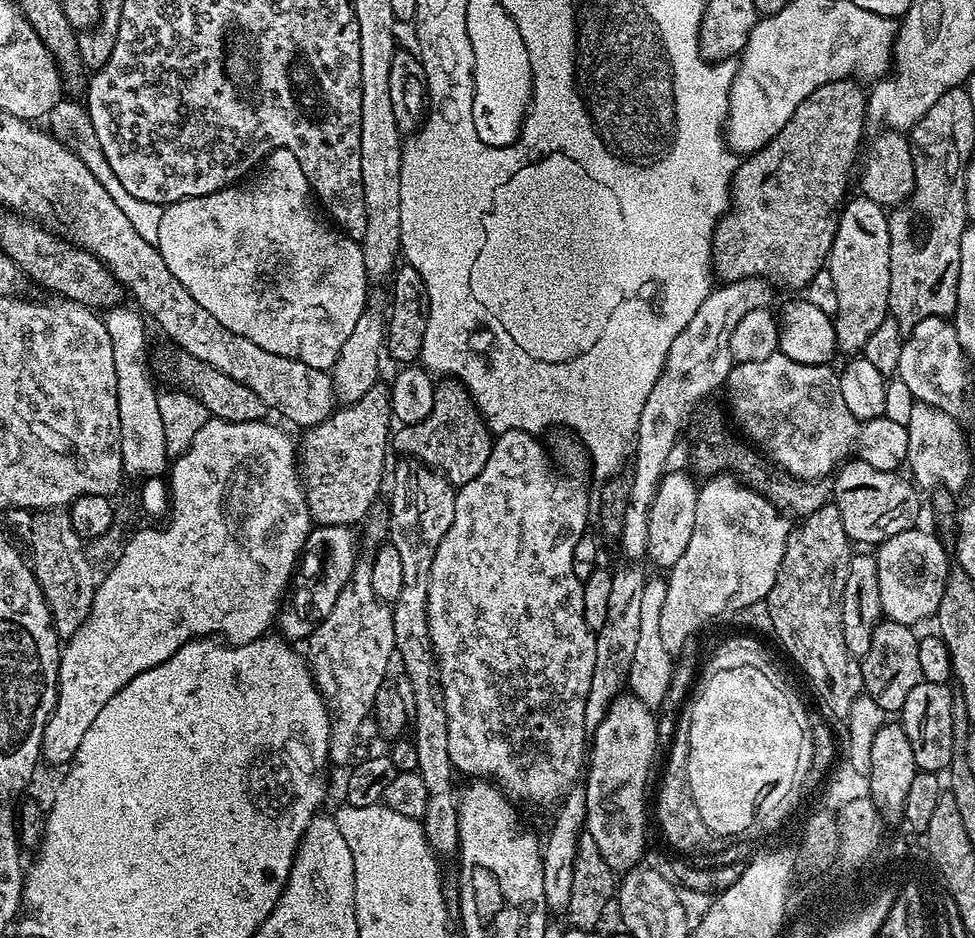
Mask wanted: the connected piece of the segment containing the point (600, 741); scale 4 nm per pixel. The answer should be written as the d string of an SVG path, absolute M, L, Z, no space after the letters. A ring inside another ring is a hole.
M621 694L608 705L608 713L590 736L590 755L586 760L588 784L583 785L588 810L586 831L598 842L602 858L606 858L617 874L627 873L643 861L640 859L644 856L644 791L648 788L648 771L656 756L656 720L652 716L655 716L653 709L647 708L636 695Z

